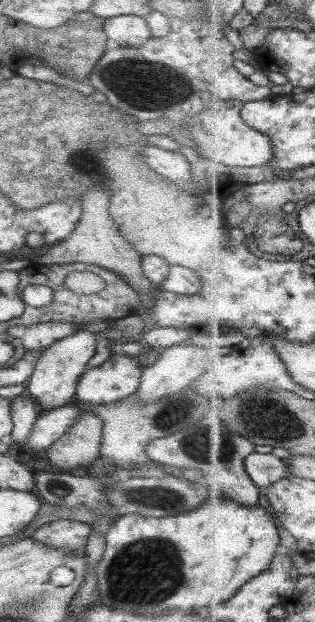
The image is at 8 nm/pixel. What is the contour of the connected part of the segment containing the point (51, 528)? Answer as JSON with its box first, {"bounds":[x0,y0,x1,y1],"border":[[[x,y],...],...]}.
{"bounds":[31,519,90,551],"border":[[[58,519],[42,525],[32,533],[31,537],[49,549],[76,551],[84,547],[90,532],[90,524]]]}

